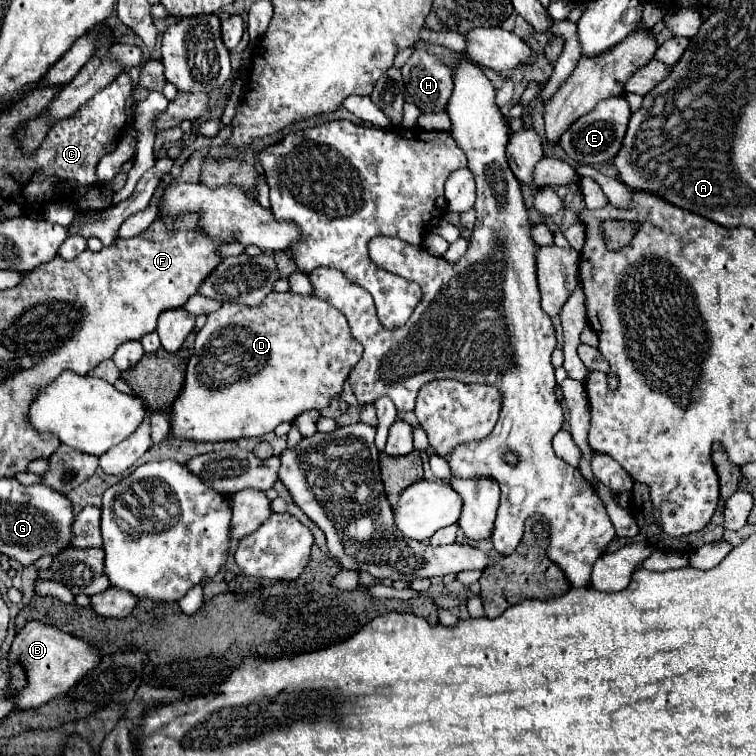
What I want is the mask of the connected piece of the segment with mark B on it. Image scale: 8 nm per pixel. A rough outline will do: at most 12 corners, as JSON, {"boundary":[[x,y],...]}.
{"boundary":[[28,621],[8,653],[26,679],[14,711],[50,703],[100,661],[56,627]]}

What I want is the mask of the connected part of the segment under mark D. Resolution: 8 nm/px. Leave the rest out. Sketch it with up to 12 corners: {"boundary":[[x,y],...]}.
{"boundary":[[310,295],[222,303],[170,437],[262,437],[340,395],[362,345]]}

